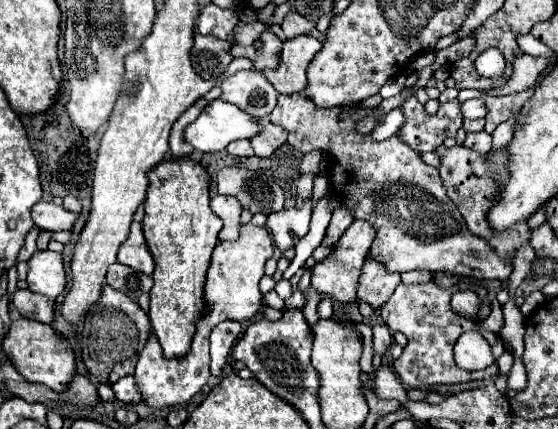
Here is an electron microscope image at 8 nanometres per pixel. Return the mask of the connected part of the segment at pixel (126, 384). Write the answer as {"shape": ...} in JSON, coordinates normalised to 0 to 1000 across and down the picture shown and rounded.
{"shape":[[[224,876],[217,881],[213,890],[206,890],[203,900],[203,914],[206,914],[206,928],[220,942],[249,942],[253,937],[253,918],[246,914],[246,900],[242,900],[242,881],[238,876]]]}

